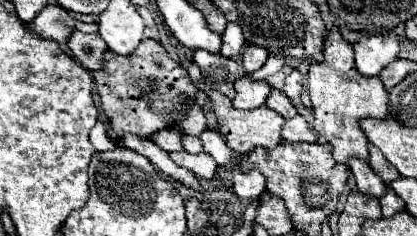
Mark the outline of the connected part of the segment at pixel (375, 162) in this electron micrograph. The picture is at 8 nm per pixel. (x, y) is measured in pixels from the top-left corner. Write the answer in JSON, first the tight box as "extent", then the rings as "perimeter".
{"extent":[370,144,400,184],"perimeter":[[[370,144],[370,168],[386,182],[390,184],[392,180],[396,180],[400,174],[398,170],[382,156],[382,152],[378,148],[374,148],[374,144]]]}

